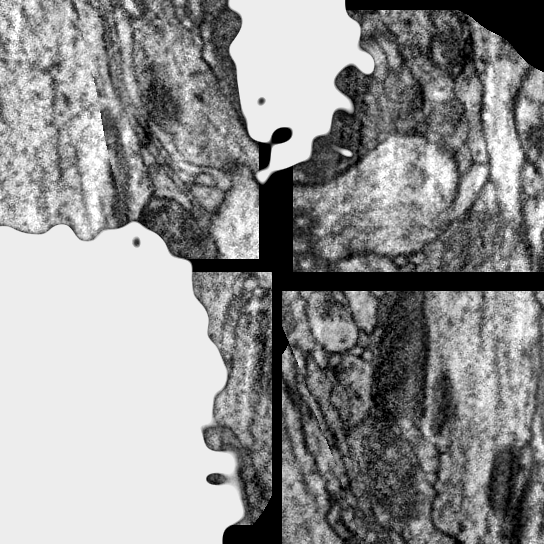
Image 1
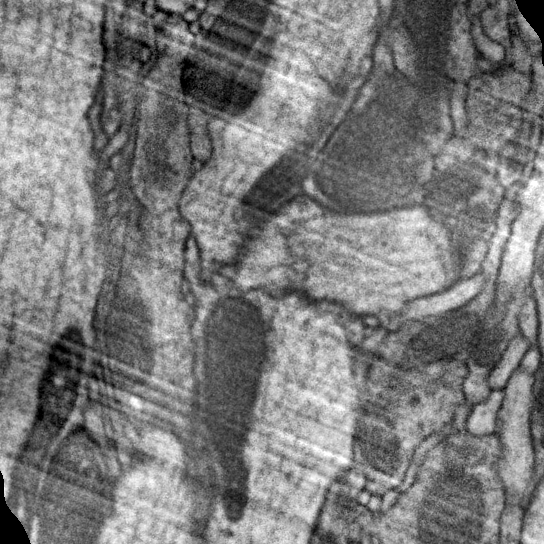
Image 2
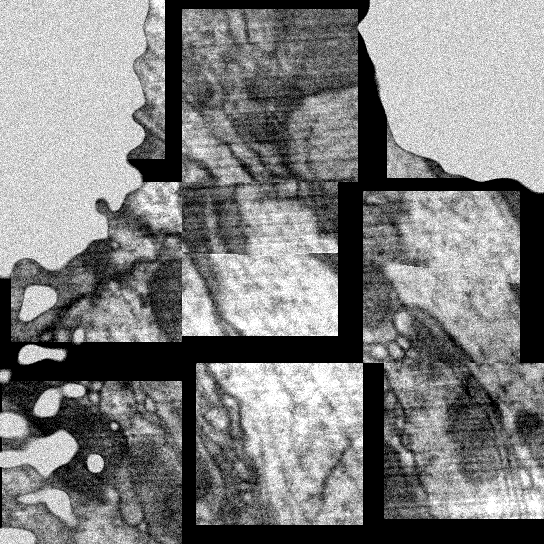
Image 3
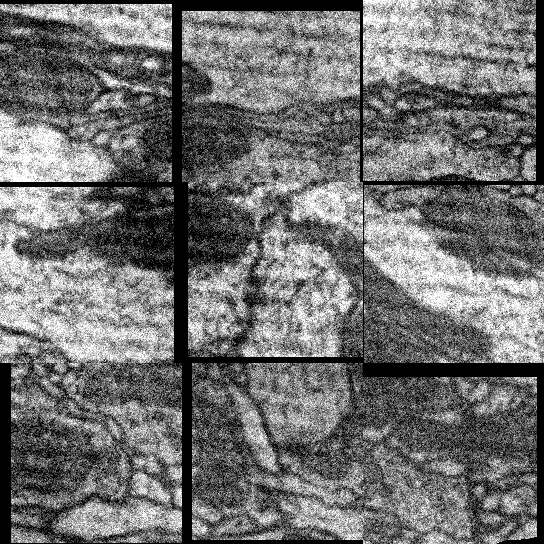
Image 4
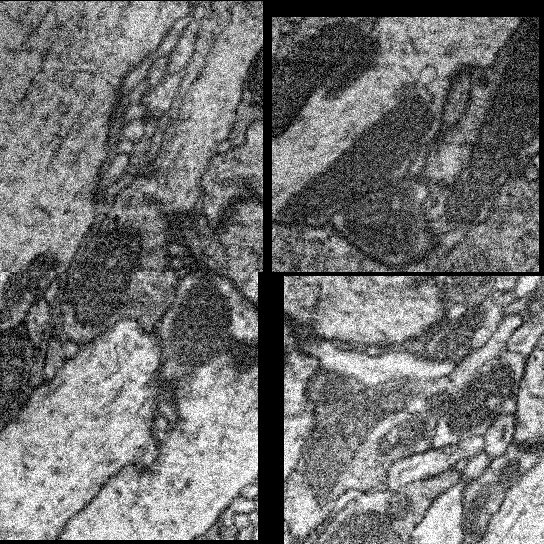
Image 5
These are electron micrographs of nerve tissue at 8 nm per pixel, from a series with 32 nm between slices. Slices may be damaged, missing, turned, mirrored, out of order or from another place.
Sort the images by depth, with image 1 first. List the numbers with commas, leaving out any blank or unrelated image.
1, 3, 2, 4, 5

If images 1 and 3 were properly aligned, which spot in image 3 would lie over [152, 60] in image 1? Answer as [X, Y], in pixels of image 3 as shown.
[450, 420]

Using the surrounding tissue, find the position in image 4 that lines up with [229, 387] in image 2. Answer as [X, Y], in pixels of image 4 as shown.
[148, 239]

